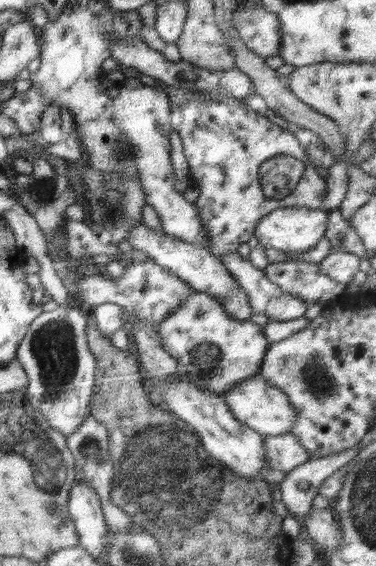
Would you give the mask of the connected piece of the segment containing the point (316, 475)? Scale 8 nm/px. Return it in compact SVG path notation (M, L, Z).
M356 444L340 453L321 458L311 458L306 463L286 472L278 485L282 492L281 502L290 515L302 518L312 508L312 501L318 489L330 475L336 473L352 461L360 453L360 445Z

